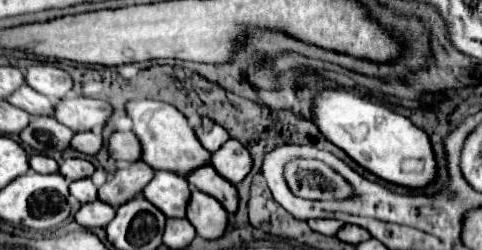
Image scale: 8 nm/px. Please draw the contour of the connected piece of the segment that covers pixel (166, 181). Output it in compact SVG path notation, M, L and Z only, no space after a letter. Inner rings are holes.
M155 171L155 177L143 189L143 195L157 209L161 209L165 217L185 217L191 191L185 177L177 177L175 173L167 171Z

